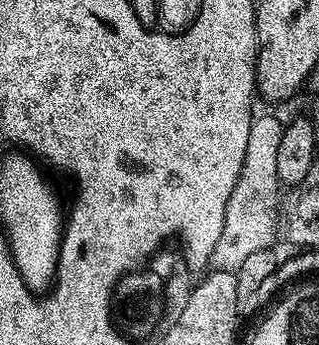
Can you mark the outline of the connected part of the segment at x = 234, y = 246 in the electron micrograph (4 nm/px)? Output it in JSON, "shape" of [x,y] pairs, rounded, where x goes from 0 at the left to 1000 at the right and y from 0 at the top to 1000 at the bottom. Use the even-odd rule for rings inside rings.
{"shape":[[[853,330],[793,339],[784,394],[771,403],[771,464],[721,580],[708,586],[708,638],[696,649],[696,684],[671,707],[658,762],[665,783],[737,786],[793,730],[837,725],[853,704],[853,617],[868,617],[884,574],[884,530],[871,510],[871,417],[884,406],[893,357]]]}

